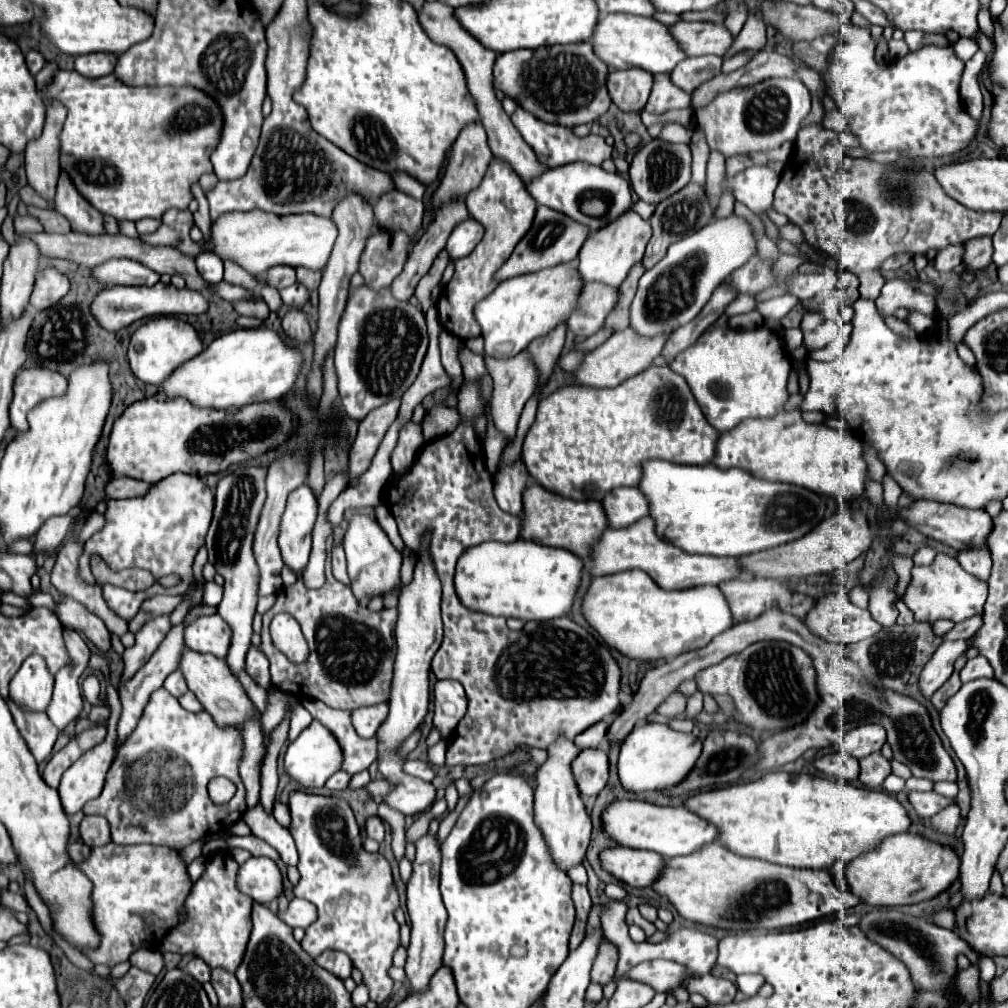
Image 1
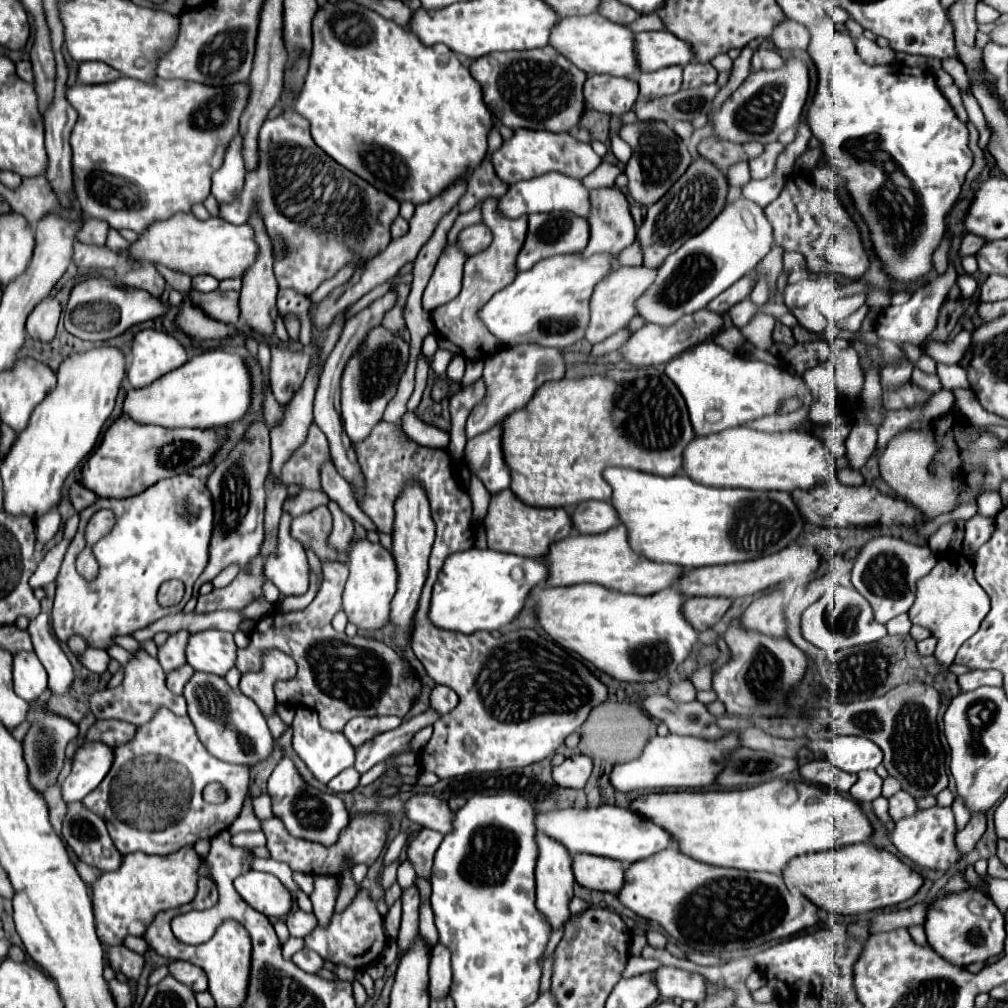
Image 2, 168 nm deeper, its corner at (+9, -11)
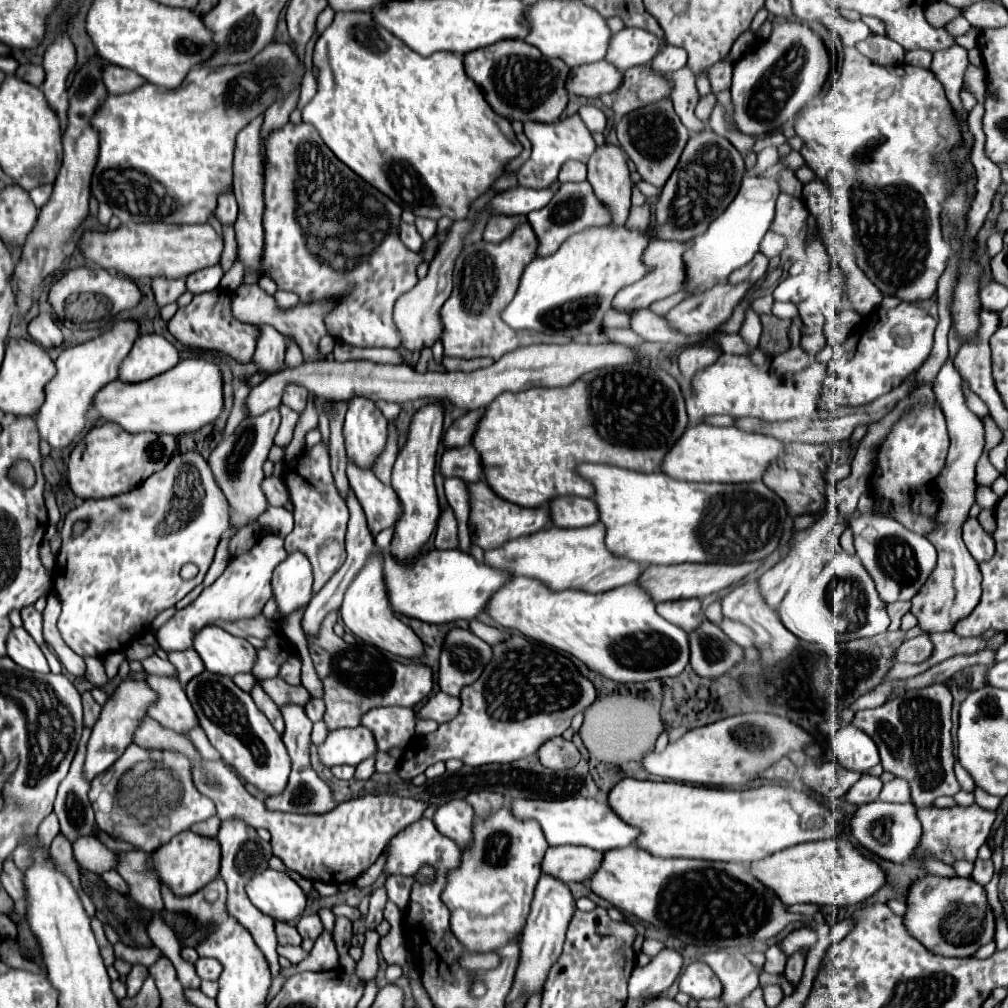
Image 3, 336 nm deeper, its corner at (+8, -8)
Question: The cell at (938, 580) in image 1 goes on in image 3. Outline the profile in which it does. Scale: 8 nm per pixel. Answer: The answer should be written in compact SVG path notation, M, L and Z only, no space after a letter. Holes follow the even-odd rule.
M946 360L946 364L940 368L940 372L932 384L932 392L936 398L944 398L944 416L948 422L948 434L954 434L954 438L950 440L950 452L948 452L946 466L944 466L942 474L936 478L936 486L942 494L942 506L940 506L938 514L934 516L934 518L938 518L938 530L928 534L930 542L938 550L938 564L932 570L930 578L924 582L922 590L918 590L918 594L910 600L910 604L912 604L910 612L918 618L920 628L928 634L952 630L952 626L960 618L968 616L980 600L980 582L982 582L978 562L966 550L962 536L960 536L960 528L962 528L962 522L968 518L970 506L976 502L974 466L976 466L976 462L982 454L982 448L984 448L984 424L966 406L962 378L956 372L952 360Z

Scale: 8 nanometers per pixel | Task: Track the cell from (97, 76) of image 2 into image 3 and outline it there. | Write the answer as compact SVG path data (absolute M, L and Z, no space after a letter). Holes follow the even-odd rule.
M104 64L104 84L108 88L108 94L128 94L128 90L134 90L138 86L144 86L146 80L140 74L134 74L132 70L126 70L122 66Z

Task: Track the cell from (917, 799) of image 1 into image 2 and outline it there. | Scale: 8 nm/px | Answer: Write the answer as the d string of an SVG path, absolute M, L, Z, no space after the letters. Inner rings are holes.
M899 791L893 797L889 797L889 815L893 821L899 821L901 817L911 817L917 811L919 807L915 805L915 799L909 793Z

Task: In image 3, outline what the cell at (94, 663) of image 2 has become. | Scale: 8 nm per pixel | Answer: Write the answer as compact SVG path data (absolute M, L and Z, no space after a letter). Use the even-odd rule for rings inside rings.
M110 652L110 654L104 656L104 668L106 668L106 674L108 674L110 680L118 674L118 666L120 666L122 660L124 660L122 652Z

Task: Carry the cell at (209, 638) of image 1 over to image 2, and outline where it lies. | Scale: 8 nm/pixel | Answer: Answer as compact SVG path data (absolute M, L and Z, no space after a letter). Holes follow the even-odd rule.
M219 629L193 633L187 645L187 663L195 671L225 675L235 665L237 645L233 635Z

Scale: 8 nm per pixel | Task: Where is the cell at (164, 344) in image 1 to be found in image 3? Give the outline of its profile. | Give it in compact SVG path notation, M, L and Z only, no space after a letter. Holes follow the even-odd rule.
M142 334L134 342L130 356L122 360L118 378L124 382L144 382L174 368L178 362L178 350L166 338L158 334Z

